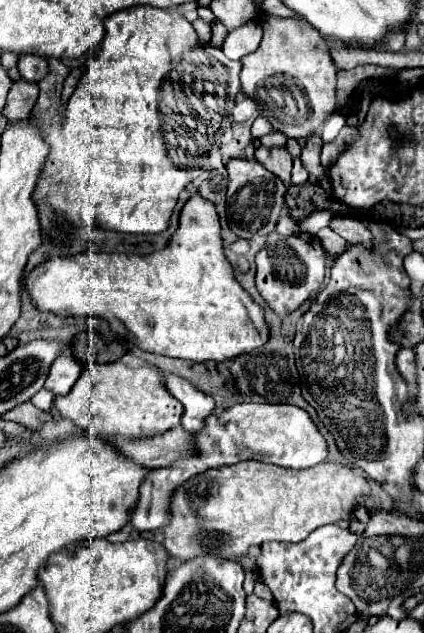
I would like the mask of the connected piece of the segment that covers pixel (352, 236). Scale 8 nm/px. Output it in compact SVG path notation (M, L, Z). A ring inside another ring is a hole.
M335 216L331 220L331 228L343 236L349 244L361 244L365 248L371 248L371 232L355 218L345 218L345 216Z

